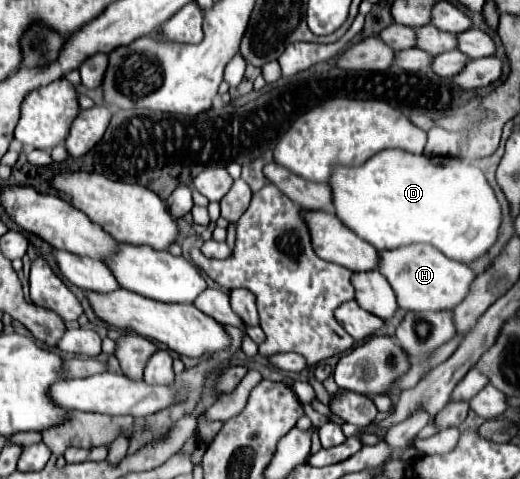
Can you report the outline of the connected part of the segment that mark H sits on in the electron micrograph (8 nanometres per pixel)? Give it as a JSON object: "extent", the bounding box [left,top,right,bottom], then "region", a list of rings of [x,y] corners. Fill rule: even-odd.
{"extent":[379,246,477,312],"region":[[[403,246],[397,250],[381,252],[379,270],[397,294],[397,304],[411,312],[441,312],[459,306],[471,290],[477,274],[463,262],[451,260],[433,246]]]}

